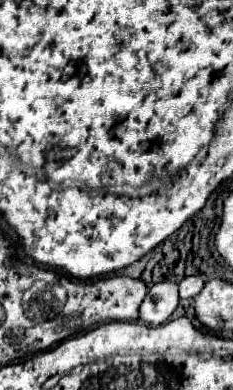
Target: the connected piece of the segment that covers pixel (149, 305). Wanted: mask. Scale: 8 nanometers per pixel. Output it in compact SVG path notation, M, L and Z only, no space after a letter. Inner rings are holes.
M172 281L156 283L140 305L140 319L146 325L162 325L178 307L178 285Z

